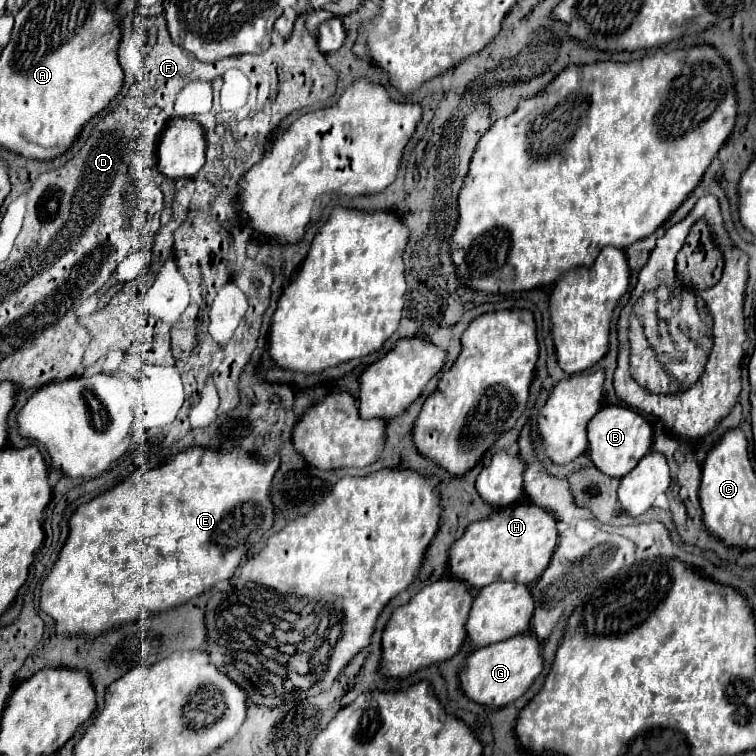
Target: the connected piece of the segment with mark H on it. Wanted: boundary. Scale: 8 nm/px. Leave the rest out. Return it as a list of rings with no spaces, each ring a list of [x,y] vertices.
[[[515,503],[491,513],[483,521],[467,527],[463,537],[451,545],[449,573],[465,581],[471,589],[481,589],[493,581],[515,581],[531,585],[547,569],[557,545],[555,517],[545,509],[531,503]]]

